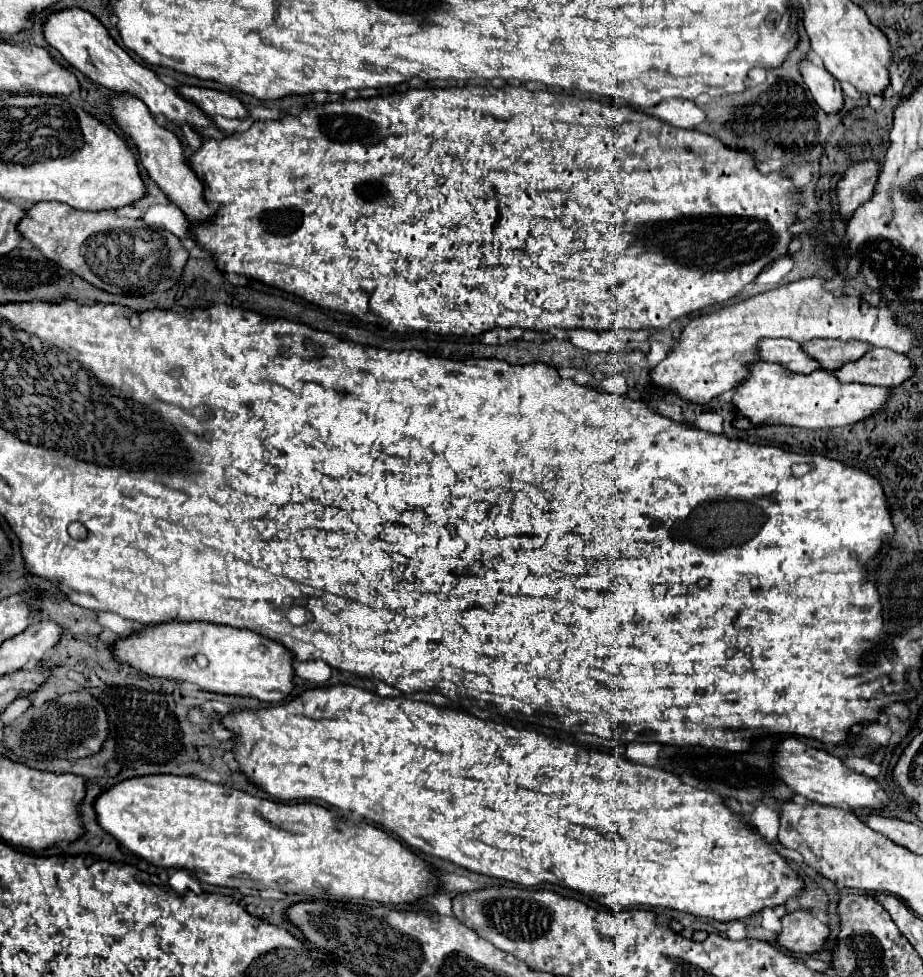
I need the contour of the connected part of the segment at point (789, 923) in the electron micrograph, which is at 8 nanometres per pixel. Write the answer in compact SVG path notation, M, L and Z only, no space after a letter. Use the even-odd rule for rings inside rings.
M798 909L786 913L782 919L782 931L778 935L778 945L792 953L814 953L818 951L830 933L830 929L814 919L808 911Z

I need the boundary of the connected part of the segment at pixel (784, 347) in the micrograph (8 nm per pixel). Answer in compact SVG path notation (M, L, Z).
M760 339L756 347L756 355L762 361L778 363L788 371L796 371L796 373L812 373L820 367L816 361L812 361L812 357L808 357L800 349L800 343L790 339Z

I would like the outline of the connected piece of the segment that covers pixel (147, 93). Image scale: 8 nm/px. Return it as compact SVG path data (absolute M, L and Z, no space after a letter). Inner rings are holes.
M68 7L60 11L48 13L46 21L42 23L44 39L78 71L82 71L88 79L94 83L104 85L110 91L116 93L130 93L144 101L152 115L164 113L168 121L174 121L178 125L192 125L192 127L208 127L212 125L212 119L206 117L196 105L182 99L172 87L164 85L148 67L136 63L106 31L106 27L92 17L88 11L78 7Z

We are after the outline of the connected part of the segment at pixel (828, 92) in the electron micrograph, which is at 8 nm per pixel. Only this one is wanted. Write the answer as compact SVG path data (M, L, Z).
M802 59L800 75L804 83L808 85L814 101L826 111L826 113L838 113L842 109L842 87L840 83L824 69L814 65L810 59Z

